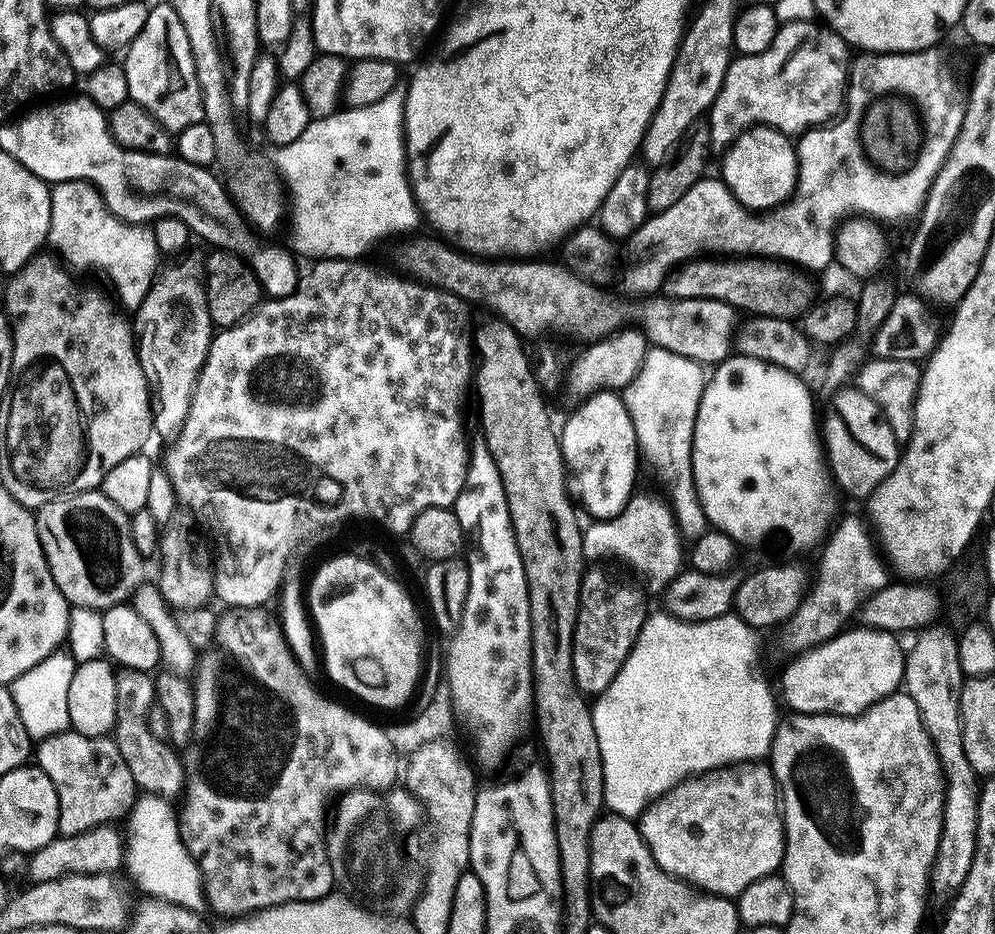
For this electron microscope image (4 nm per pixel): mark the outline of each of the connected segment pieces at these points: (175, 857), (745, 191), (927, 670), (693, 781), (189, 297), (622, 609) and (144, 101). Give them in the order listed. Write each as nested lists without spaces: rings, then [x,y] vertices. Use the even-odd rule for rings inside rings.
[[[140,798],[133,804],[126,820],[126,868],[128,864],[129,874],[149,897],[200,912],[206,904],[200,868],[181,840],[177,813],[168,804],[164,798]]]
[[[753,126],[745,128],[731,144],[724,156],[724,180],[740,198],[743,207],[771,210],[784,203],[796,191],[798,152],[785,133],[777,128]]]
[[[929,626],[915,633],[916,641],[906,648],[902,684],[906,694],[918,706],[924,728],[932,739],[940,758],[940,768],[944,771],[944,825],[936,857],[940,859],[940,880],[944,880],[944,884],[952,884],[952,880],[962,880],[960,872],[965,872],[964,868],[970,870],[968,856],[974,858],[978,774],[974,766],[970,766],[970,758],[966,758],[964,749],[964,724],[960,720],[960,690],[966,683],[966,677],[958,662],[958,636],[955,631],[947,632],[940,627]]]
[[[737,762],[731,766],[725,766],[711,770],[709,772],[699,773],[687,780],[681,780],[679,784],[663,796],[657,797],[652,801],[638,817],[638,827],[644,836],[648,848],[652,851],[652,857],[656,859],[656,864],[663,872],[670,876],[675,876],[697,889],[703,890],[713,896],[726,896],[735,898],[739,896],[742,890],[746,890],[746,886],[750,886],[750,882],[758,882],[758,878],[763,876],[771,876],[784,863],[784,821],[782,819],[782,804],[778,799],[778,785],[776,777],[773,776],[771,767],[764,762]]]
[[[192,252],[188,256],[183,255],[176,264],[172,265],[164,274],[159,273],[157,278],[153,281],[144,301],[141,302],[139,307],[136,309],[134,316],[136,320],[134,322],[134,328],[137,337],[137,352],[139,354],[140,365],[143,368],[143,372],[147,376],[148,385],[150,387],[151,393],[153,394],[153,429],[155,433],[159,436],[168,436],[167,438],[175,437],[177,432],[179,432],[186,414],[189,412],[189,402],[192,400],[193,390],[196,385],[196,379],[199,376],[199,371],[204,367],[205,359],[208,356],[209,346],[212,342],[214,335],[214,325],[209,316],[208,308],[208,287],[206,288],[204,284],[205,278],[208,278],[208,267],[204,256],[201,256],[198,252]]]
[[[589,567],[580,584],[580,609],[576,615],[574,630],[573,672],[581,692],[595,698],[605,692],[614,682],[618,670],[626,662],[650,609],[644,605],[643,587],[623,584],[612,576],[607,576],[600,568]]]
[[[168,2],[152,4],[146,26],[123,53],[122,67],[128,83],[128,95],[141,104],[167,132],[179,134],[186,126],[204,119],[203,98],[195,74],[194,57],[186,29]]]

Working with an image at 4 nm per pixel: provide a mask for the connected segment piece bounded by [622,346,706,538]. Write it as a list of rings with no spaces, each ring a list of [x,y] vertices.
[[[652,346],[644,355],[644,361],[638,374],[622,392],[625,408],[629,411],[629,416],[636,428],[639,451],[645,461],[648,459],[648,464],[656,471],[657,478],[664,483],[664,488],[668,491],[667,503],[675,517],[680,535],[684,538],[688,538],[688,536],[699,538],[706,531],[704,508],[700,505],[700,495],[696,492],[696,480],[692,477],[692,432],[696,428],[696,415],[705,383],[705,365],[686,358],[682,354],[674,354],[665,348]]]

